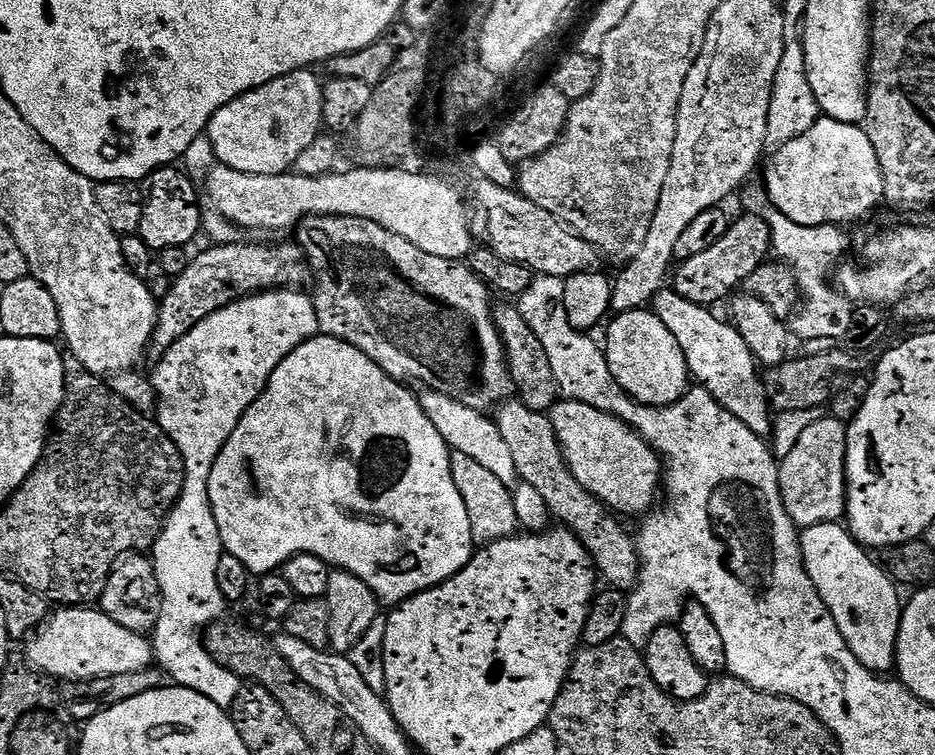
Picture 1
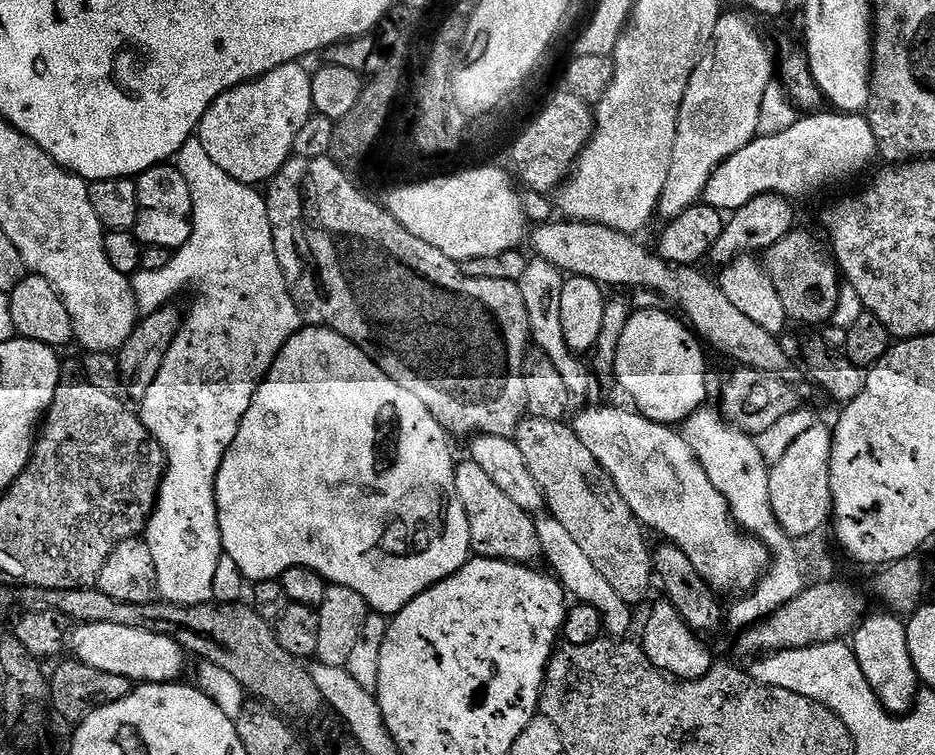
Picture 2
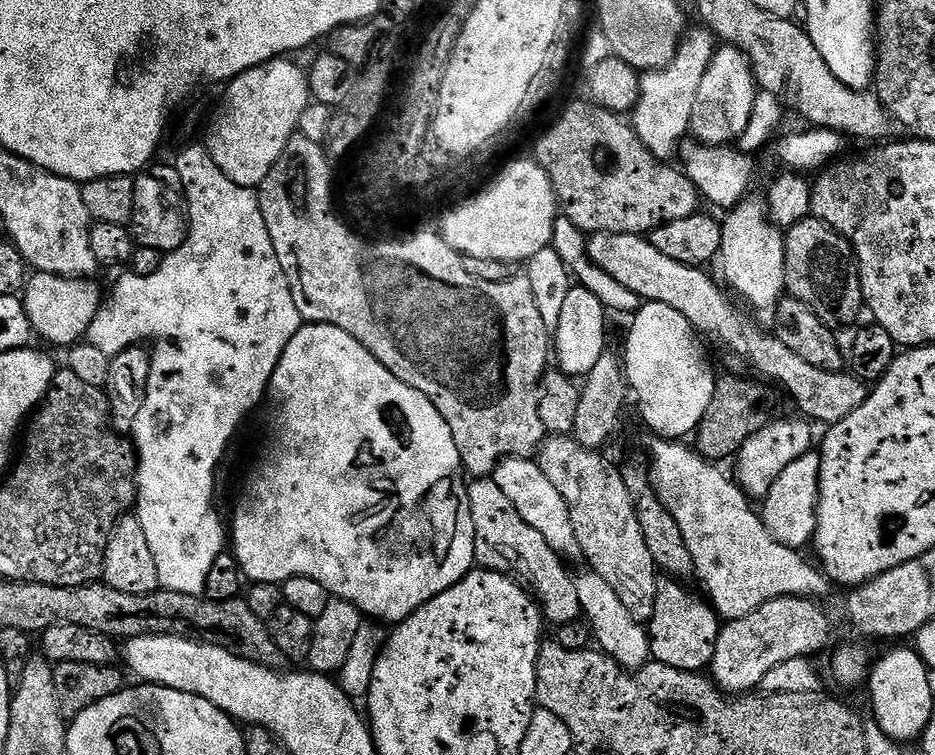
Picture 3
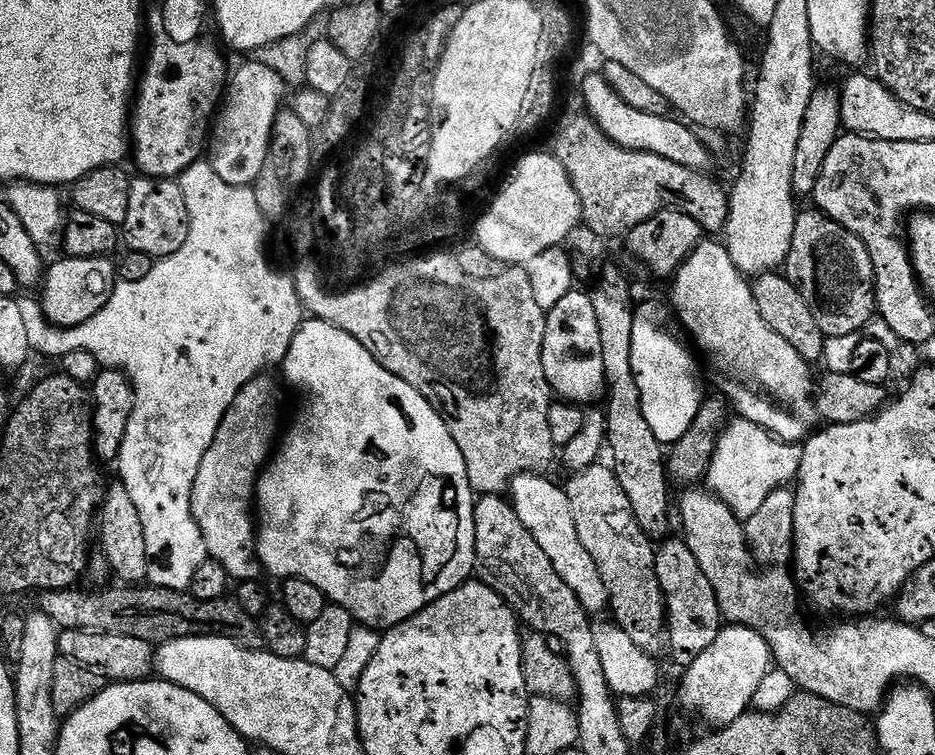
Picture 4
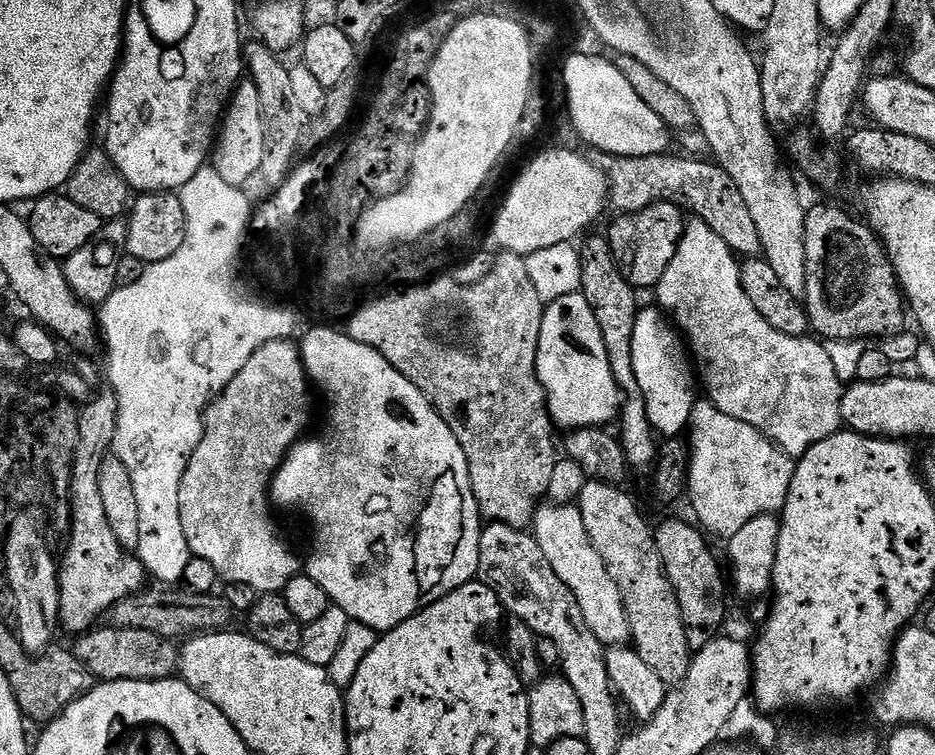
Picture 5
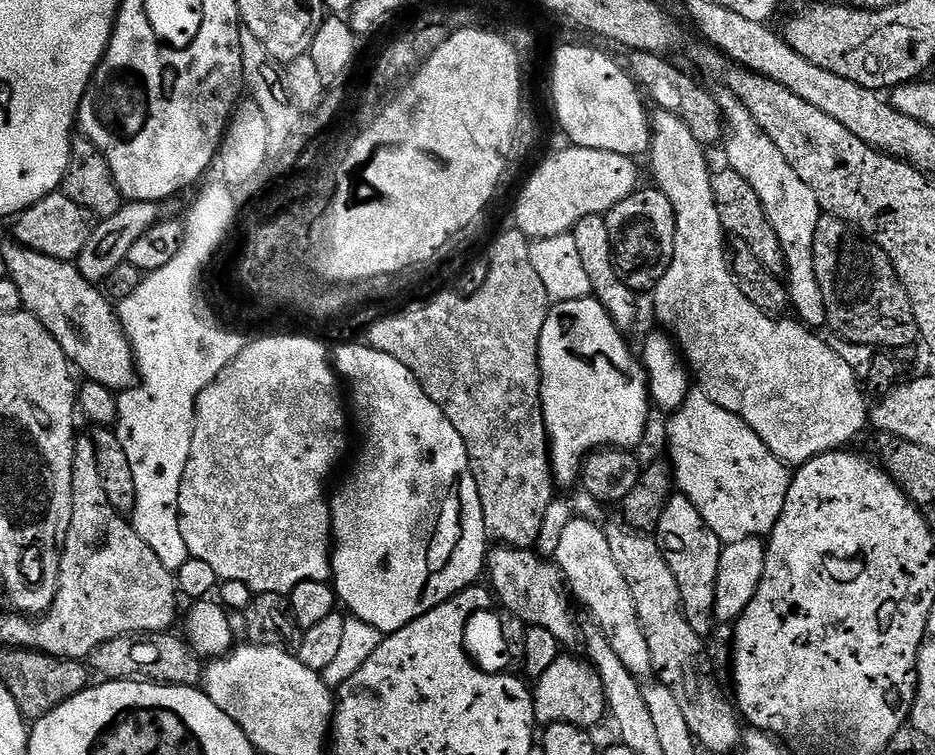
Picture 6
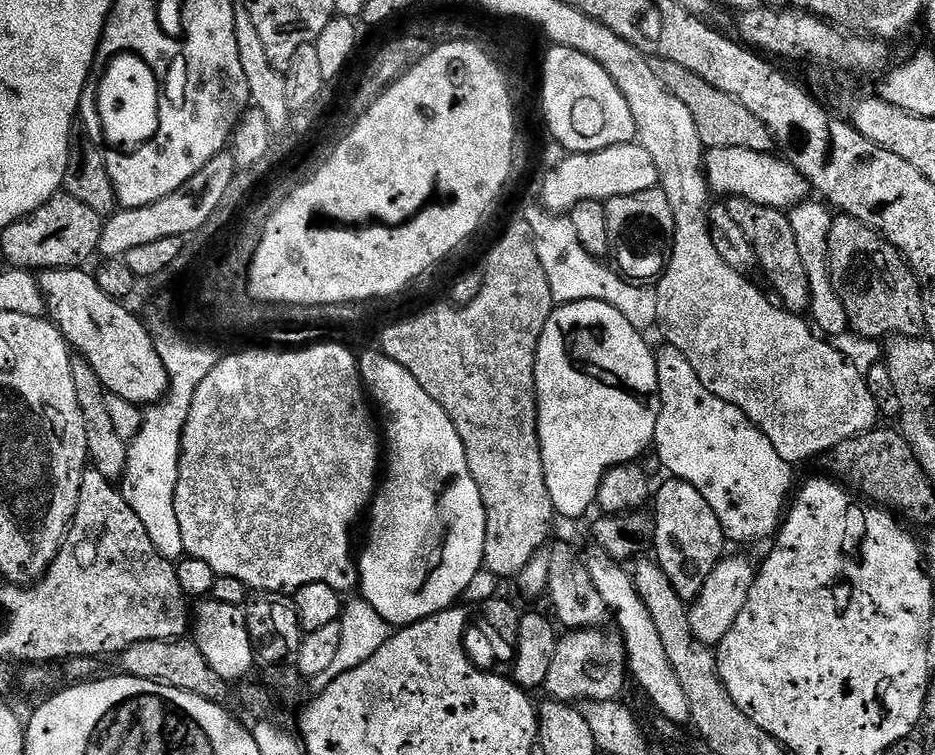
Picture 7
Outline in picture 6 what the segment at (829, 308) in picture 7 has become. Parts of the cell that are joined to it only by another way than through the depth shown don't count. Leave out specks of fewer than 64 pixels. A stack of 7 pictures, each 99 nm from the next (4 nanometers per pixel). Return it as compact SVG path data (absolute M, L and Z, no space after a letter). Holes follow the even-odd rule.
M724 90L721 93L718 96L720 110L727 127L728 124L732 127L729 132L727 129L722 144L722 149L728 155L727 167L733 168L750 182L770 218L770 224L774 226L774 234L778 234L778 242L782 242L788 299L795 319L810 329L823 329L828 323L826 302L822 302L822 286L818 286L818 274L814 274L814 234L822 215L818 198L814 198L814 190L810 190L810 186L806 186L806 182L794 174L794 166L786 162L782 150L778 150L762 126L754 122L744 103L733 92Z

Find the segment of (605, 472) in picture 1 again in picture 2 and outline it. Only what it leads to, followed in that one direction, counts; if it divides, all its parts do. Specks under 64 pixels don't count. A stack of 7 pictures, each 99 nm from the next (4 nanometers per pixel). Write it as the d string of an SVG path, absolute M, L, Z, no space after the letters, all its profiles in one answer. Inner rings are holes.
M588 408L577 414L574 431L582 446L586 446L590 454L594 454L602 470L612 479L614 486L618 488L618 494L622 494L626 506L630 506L641 525L645 529L653 528L654 531L661 532L667 543L680 547L694 564L694 569L712 589L720 594L747 594L760 583L770 563L767 546L756 537L748 535L733 520L726 498L718 494L718 490L702 470L698 458L675 427L656 424L635 410L627 412L624 408Z

